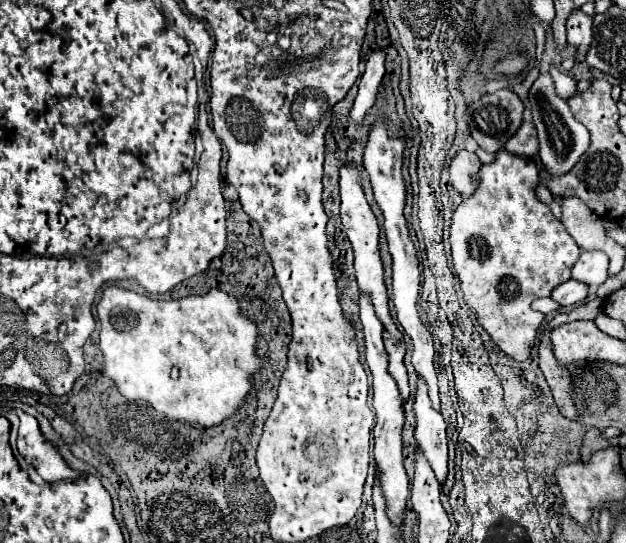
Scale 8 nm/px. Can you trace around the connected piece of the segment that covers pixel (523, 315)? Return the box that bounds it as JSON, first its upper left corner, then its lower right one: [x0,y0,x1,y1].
[450,148,580,360]

